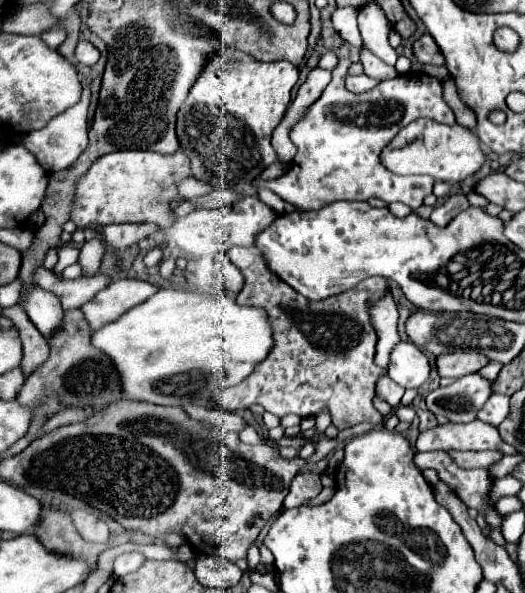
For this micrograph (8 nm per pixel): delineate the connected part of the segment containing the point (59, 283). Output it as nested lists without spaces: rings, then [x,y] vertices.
[[[42,266],[36,270],[34,280],[40,284],[40,288],[52,292],[54,296],[60,298],[64,310],[80,308],[88,300],[92,300],[104,286],[110,284],[110,278],[106,274],[94,274],[90,278],[82,276],[76,280],[64,280],[58,274],[52,274],[50,270],[44,270]]]

